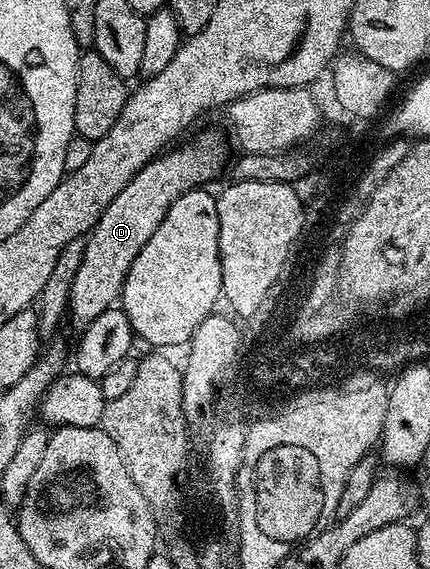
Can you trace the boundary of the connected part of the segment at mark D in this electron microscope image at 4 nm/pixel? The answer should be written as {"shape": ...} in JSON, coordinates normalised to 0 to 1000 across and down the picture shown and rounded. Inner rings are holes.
{"shape":[[[465,236],[405,267],[384,265],[312,306],[293,334],[247,362],[212,408],[202,409],[205,431],[163,503],[153,554],[160,564],[167,561],[179,569],[179,578],[193,580],[228,559],[228,552],[277,529],[293,482],[312,453],[321,453],[321,439],[349,425],[349,411],[367,404],[377,383],[386,383],[386,369],[395,369],[412,348],[442,332],[484,327],[519,295],[523,301],[533,281],[530,260],[507,237]]]}

